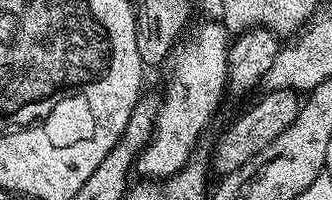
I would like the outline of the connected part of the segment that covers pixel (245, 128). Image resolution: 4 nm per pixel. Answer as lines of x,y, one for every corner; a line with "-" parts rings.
275,89
263,92
263,97
251,109
246,109
222,134
214,145
214,150
208,156
208,165
211,170
218,172
219,178
232,175
232,171
240,171
248,159
260,155
276,135
288,131
292,119
296,119
300,97
293,89

